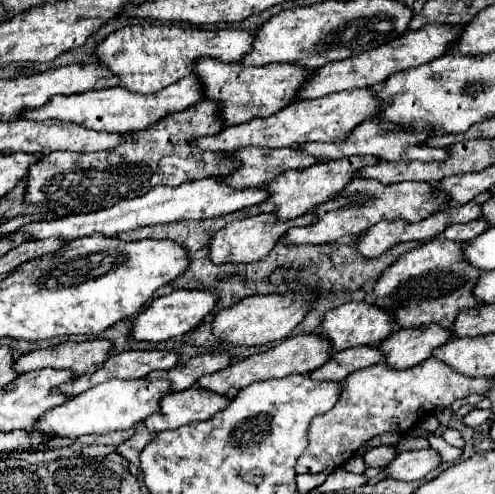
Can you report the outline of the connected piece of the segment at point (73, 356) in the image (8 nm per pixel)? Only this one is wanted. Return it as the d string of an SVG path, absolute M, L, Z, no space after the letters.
M94 339L84 343L60 343L50 349L38 349L16 359L16 371L28 373L34 369L70 369L76 375L98 371L110 357L112 343L108 339Z

